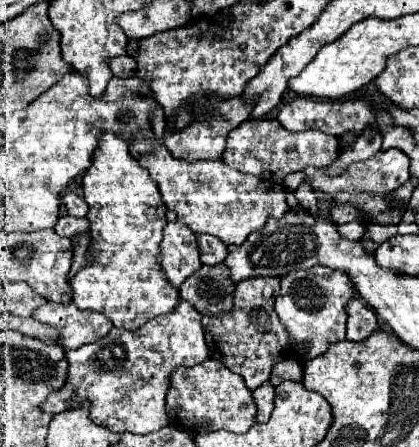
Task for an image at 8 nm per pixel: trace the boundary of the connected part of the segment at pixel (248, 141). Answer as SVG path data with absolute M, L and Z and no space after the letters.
M251 119L241 123L227 135L227 147L221 155L221 161L241 173L251 173L257 177L265 177L273 183L281 183L287 173L301 171L307 165L325 167L337 157L339 145L333 135L321 131L291 133L283 129L275 119Z

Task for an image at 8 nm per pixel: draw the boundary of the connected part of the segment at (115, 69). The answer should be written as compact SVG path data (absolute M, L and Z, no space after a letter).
M127 55L112 58L109 60L108 64L113 75L121 78L135 75L135 69L137 69L135 59L133 59L133 57L127 57Z

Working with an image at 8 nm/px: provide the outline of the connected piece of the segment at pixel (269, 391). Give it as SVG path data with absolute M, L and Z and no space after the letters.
M269 381L253 391L253 399L257 403L257 421L261 421L261 423L267 421L271 411L273 411L273 397L275 397L273 391L275 389L273 389L273 385Z

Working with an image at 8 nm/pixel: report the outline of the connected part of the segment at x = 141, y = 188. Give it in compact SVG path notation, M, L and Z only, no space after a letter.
M105 133L93 155L93 165L83 177L83 197L89 205L91 243L85 253L85 265L71 277L73 303L79 309L103 313L115 327L137 329L149 319L169 313L179 291L165 283L165 275L155 257L161 243L167 207L161 201L157 183L129 155L123 137Z

